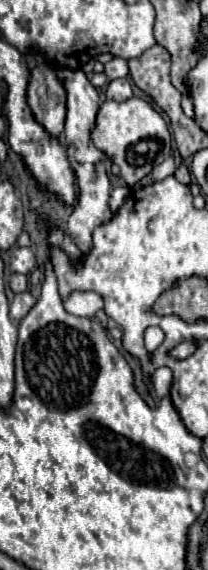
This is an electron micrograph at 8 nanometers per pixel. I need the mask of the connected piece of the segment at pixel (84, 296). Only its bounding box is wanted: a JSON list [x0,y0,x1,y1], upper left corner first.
[65,291,103,317]

